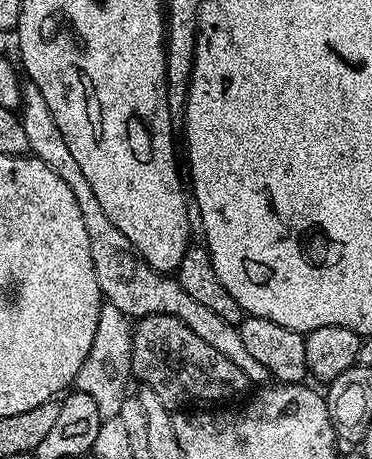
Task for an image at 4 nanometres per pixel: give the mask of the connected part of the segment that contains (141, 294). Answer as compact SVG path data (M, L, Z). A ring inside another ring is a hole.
M70 151L59 152L59 156L55 156L55 160L46 160L45 164L59 178L64 179L69 190L73 192L77 206L81 209L85 228L88 231L94 273L97 274L98 288L106 303L116 306L122 313L132 318L142 318L157 313L175 316L185 322L193 334L199 335L209 346L220 351L231 362L236 363L241 370L244 370L250 383L261 386L270 381L269 370L257 361L257 358L252 357L250 351L246 349L246 345L243 345L236 325L225 322L223 318L213 313L213 310L206 309L201 302L194 301L189 294L185 293L185 290L181 289L178 279L155 272L142 262L136 263L137 258L133 253L131 243L125 238L125 234L122 234L121 230L105 217L105 210L101 208L89 182L86 181L85 174L81 174L81 166L78 165ZM133 262L137 266L131 271Z

